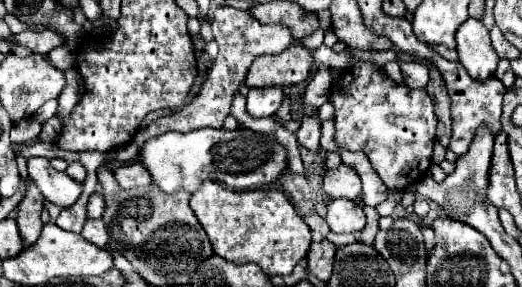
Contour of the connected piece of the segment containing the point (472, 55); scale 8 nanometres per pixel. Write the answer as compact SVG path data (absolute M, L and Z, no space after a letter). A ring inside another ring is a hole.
M468 19L456 33L456 51L460 63L466 67L472 79L484 81L496 71L496 51L490 43L490 33L478 19Z

